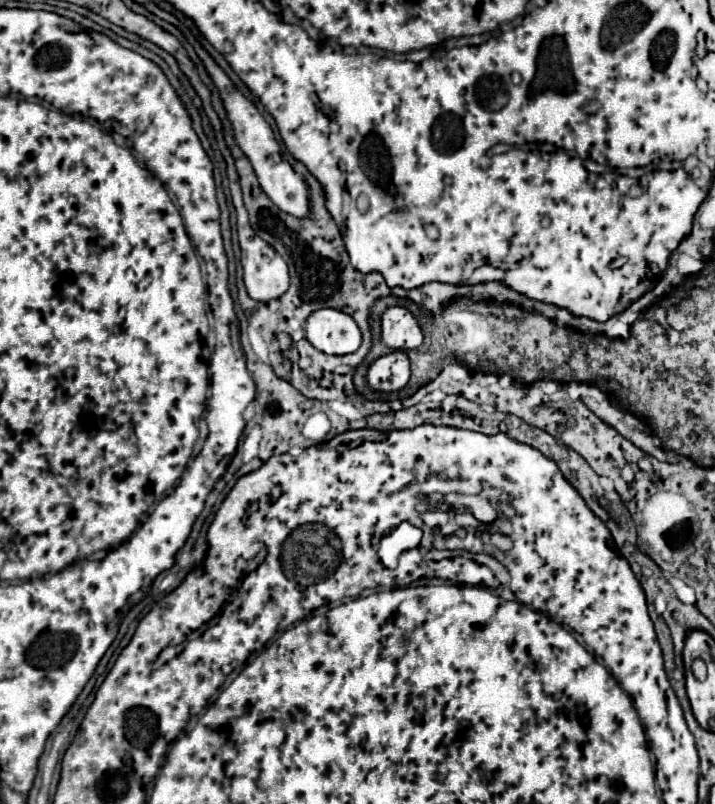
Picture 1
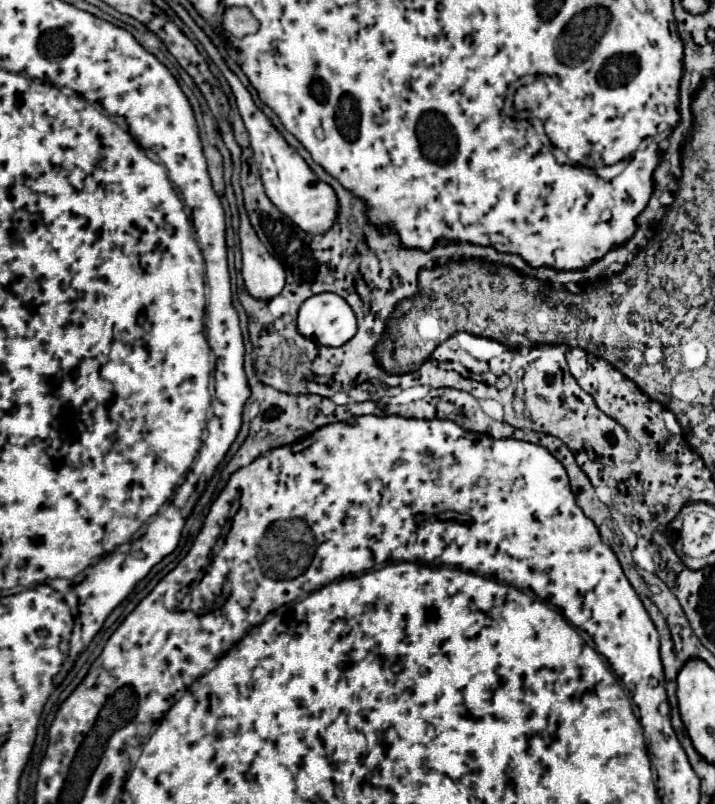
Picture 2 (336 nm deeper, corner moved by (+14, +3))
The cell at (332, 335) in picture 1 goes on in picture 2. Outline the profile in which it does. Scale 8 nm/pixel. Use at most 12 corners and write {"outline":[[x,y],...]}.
{"outline":[[318,293],[300,307],[298,331],[340,347],[356,315],[340,295]]}

